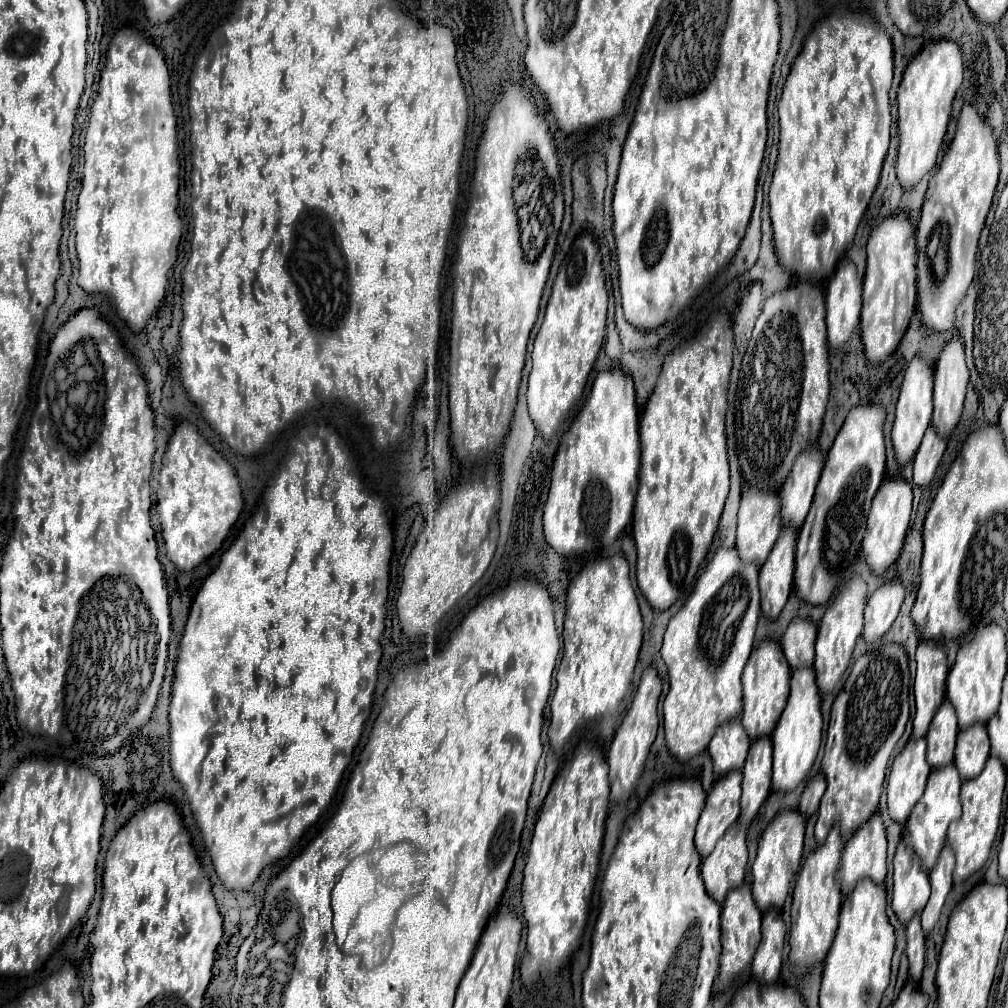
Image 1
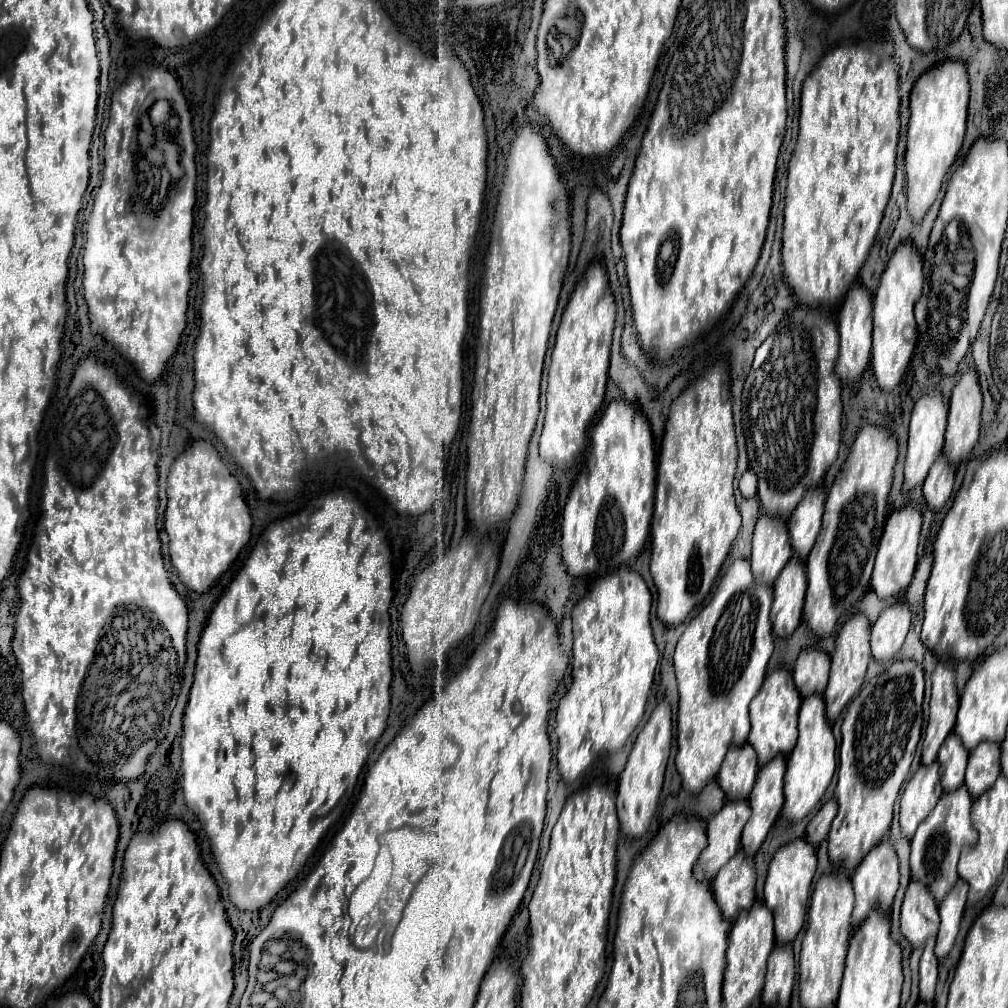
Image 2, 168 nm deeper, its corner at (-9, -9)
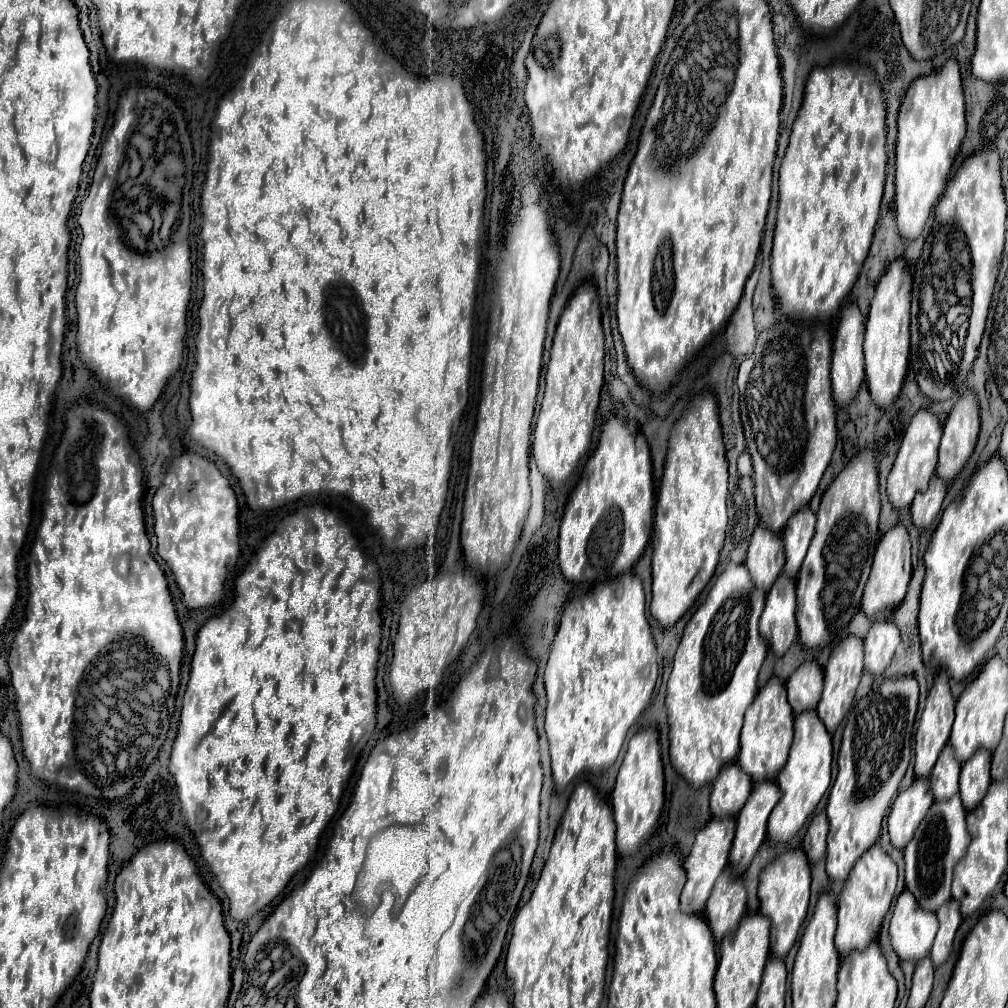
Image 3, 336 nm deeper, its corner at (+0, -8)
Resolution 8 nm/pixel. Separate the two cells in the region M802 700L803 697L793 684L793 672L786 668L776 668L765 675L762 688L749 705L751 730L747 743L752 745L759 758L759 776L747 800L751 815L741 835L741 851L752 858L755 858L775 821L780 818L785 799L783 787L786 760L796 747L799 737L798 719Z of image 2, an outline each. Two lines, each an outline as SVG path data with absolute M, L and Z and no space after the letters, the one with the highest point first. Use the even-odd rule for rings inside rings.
M776 668L765 675L760 691L754 696L749 705L751 730L747 740L756 750L759 758L759 768L767 765L777 755L787 758L796 747L798 733L799 710L803 697L793 684L793 672L786 668Z
M777 755L767 765L759 768L759 776L757 776L750 798L747 800L751 807L751 815L741 835L741 851L752 858L755 858L757 851L764 844L766 836L771 832L775 821L780 818L785 799L783 787L786 760L785 756Z

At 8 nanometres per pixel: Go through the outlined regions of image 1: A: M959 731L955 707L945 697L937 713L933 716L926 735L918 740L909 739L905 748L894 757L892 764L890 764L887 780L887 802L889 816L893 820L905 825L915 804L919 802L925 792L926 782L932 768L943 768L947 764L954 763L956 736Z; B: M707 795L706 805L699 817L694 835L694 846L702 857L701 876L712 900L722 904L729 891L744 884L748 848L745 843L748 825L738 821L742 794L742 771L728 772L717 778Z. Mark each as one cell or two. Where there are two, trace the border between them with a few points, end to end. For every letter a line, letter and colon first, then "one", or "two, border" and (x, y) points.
A: two, border (925, 737), (925, 757), (932, 767)
B: two, border (737, 821), (722, 834), (710, 852), (702, 858)

